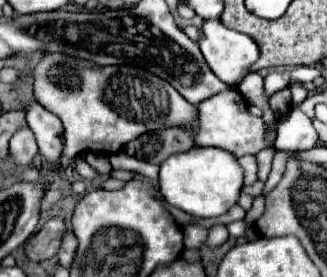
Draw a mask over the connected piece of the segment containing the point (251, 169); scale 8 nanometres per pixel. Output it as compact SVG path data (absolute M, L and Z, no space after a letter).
M242 156L240 158L240 166L244 168L244 174L246 174L246 186L250 186L250 184L254 184L256 180L258 180L258 176L256 176L256 172L258 172L258 164L256 164L256 156Z

